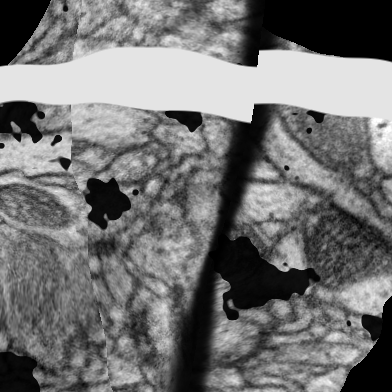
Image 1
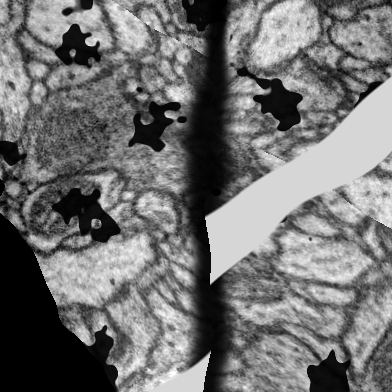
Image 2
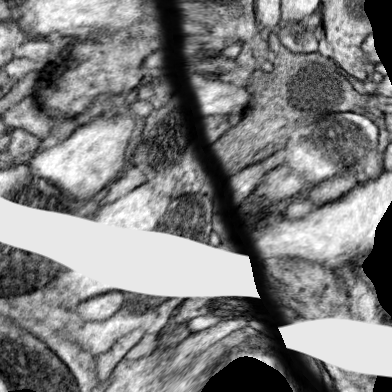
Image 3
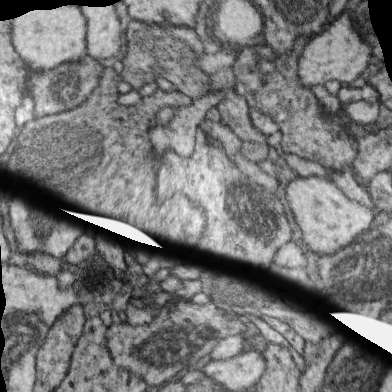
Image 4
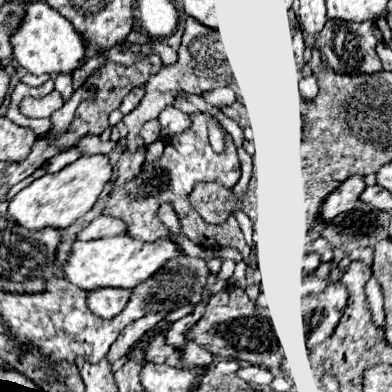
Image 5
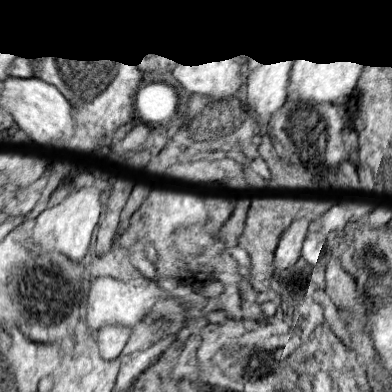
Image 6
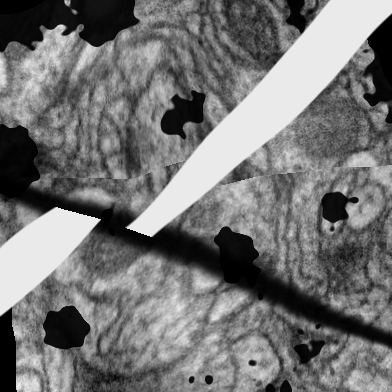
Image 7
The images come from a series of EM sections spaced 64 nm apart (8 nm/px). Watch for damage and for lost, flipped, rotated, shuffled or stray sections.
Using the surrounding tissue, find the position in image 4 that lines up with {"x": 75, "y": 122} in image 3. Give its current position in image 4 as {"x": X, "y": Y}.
{"x": 334, "y": 176}

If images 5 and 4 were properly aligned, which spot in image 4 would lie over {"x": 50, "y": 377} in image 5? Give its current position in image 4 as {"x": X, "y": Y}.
{"x": 364, "y": 362}

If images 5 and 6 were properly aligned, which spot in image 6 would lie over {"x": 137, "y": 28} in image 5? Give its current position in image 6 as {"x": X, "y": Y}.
{"x": 134, "y": 115}

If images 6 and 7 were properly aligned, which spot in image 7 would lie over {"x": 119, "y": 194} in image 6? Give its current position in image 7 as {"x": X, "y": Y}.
{"x": 136, "y": 193}

